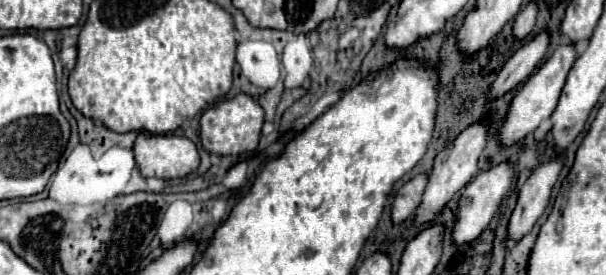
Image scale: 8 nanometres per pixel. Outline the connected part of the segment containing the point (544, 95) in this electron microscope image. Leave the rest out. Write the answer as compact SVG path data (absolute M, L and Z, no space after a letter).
M563 43L555 49L555 53L541 65L541 69L537 69L525 83L523 87L515 93L511 105L509 105L509 111L507 111L507 117L497 133L497 139L503 147L511 147L515 143L519 143L521 139L525 139L529 133L533 133L541 121L549 119L551 113L555 111L557 107L557 101L559 101L559 95L561 95L561 89L565 85L565 79L567 79L567 73L571 69L575 61L575 47L571 43Z

